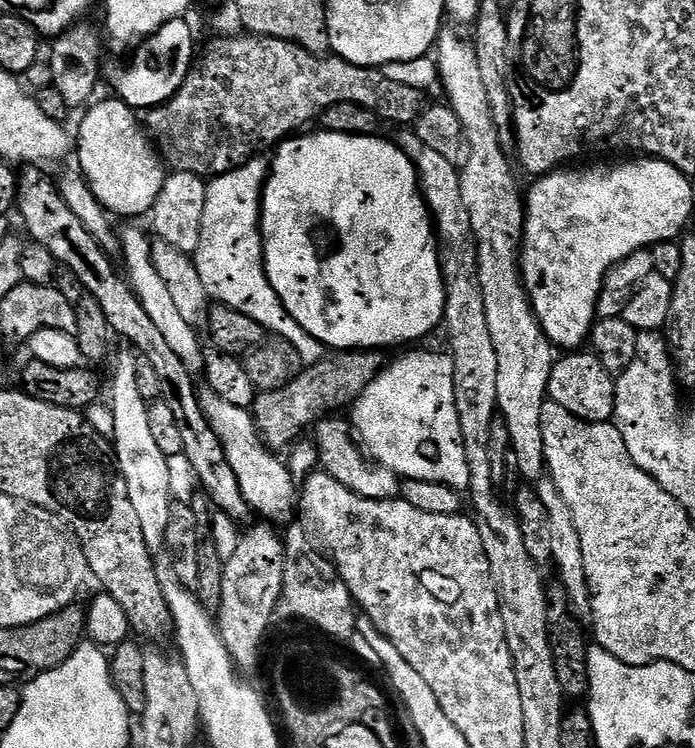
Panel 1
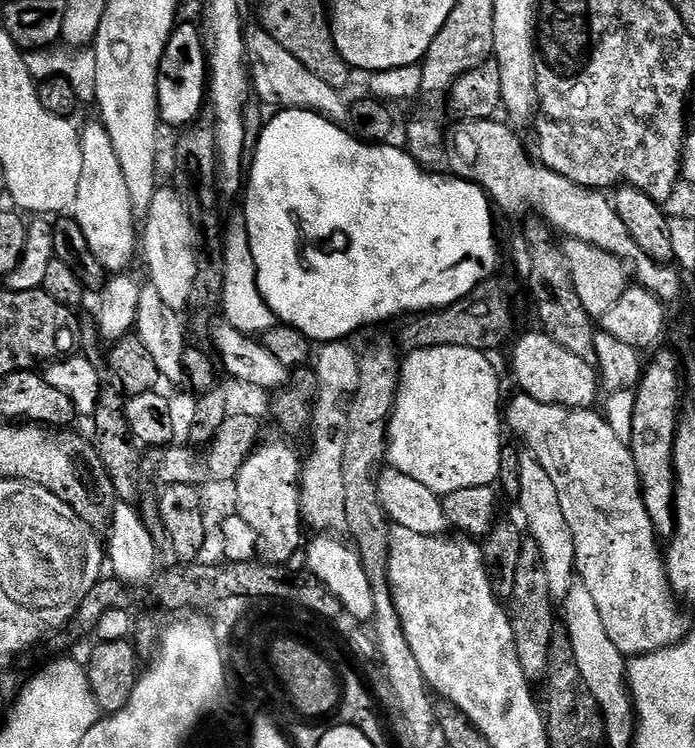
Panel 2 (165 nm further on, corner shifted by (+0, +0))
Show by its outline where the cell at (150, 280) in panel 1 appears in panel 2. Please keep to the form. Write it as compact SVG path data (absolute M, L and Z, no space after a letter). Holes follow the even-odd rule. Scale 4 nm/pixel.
M93 118L80 132L82 178L78 182L74 219L82 230L94 258L112 274L120 274L138 256L138 224L132 215L130 194L114 142L99 119Z

